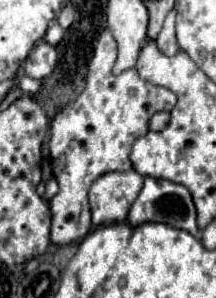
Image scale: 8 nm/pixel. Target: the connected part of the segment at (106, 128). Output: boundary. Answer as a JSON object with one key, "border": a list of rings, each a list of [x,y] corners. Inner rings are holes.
{"border":[[[104,29],[88,67],[84,91],[74,103],[62,107],[50,123],[50,165],[60,185],[58,193],[50,199],[50,239],[54,245],[74,243],[90,231],[88,189],[92,181],[102,173],[130,169],[132,163],[128,155],[134,139],[148,131],[148,121],[154,113],[170,111],[176,105],[176,95],[170,89],[140,79],[136,69],[112,75],[116,57],[116,41],[112,33]]]}

